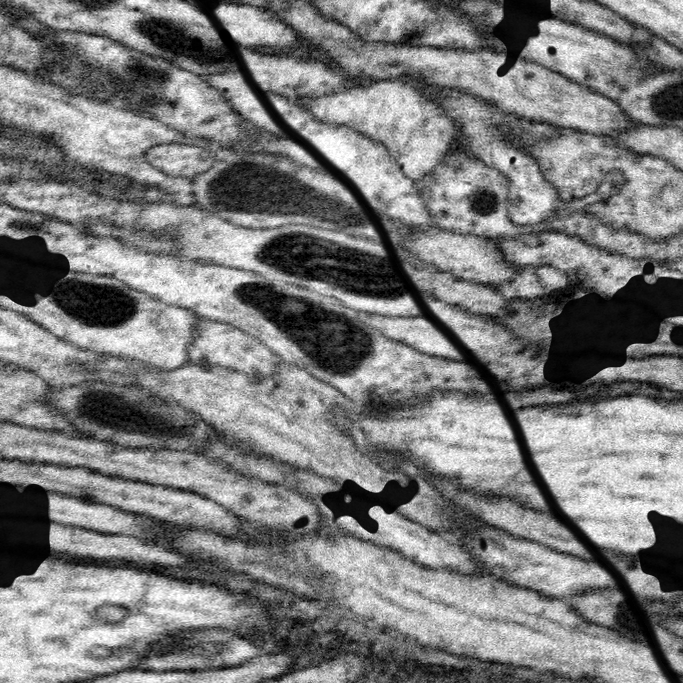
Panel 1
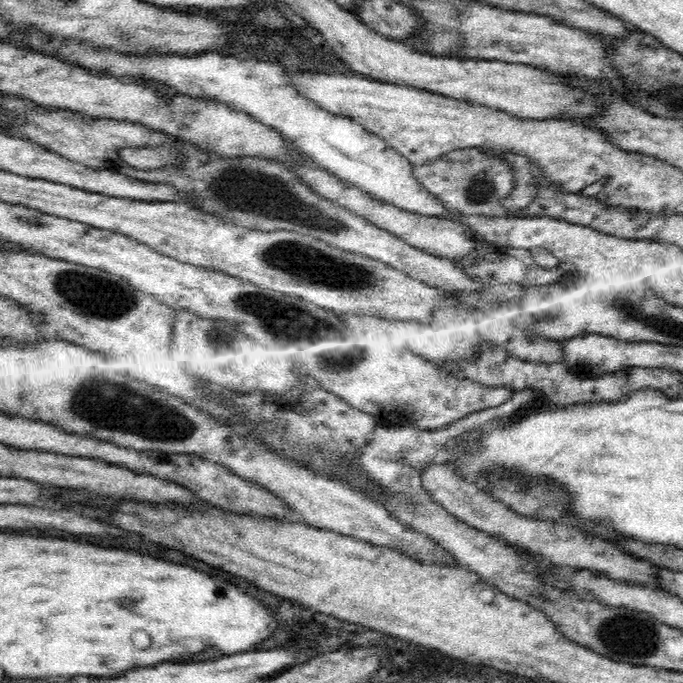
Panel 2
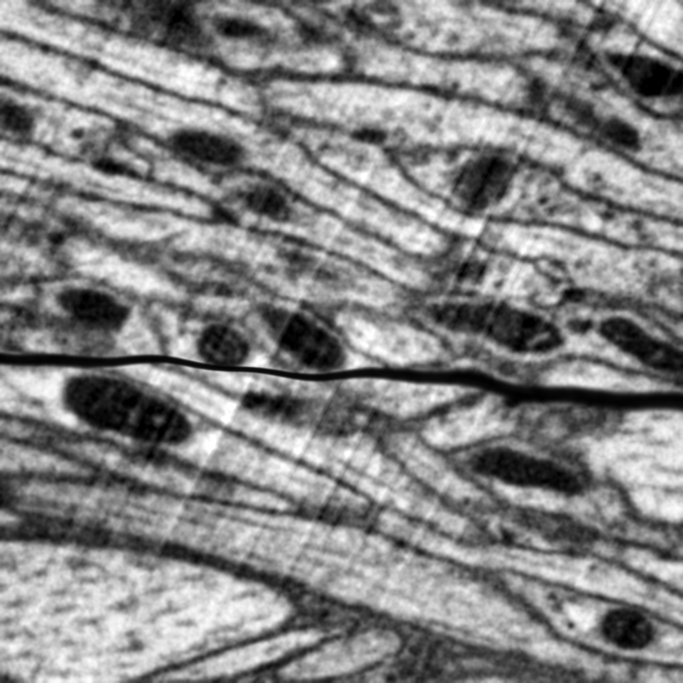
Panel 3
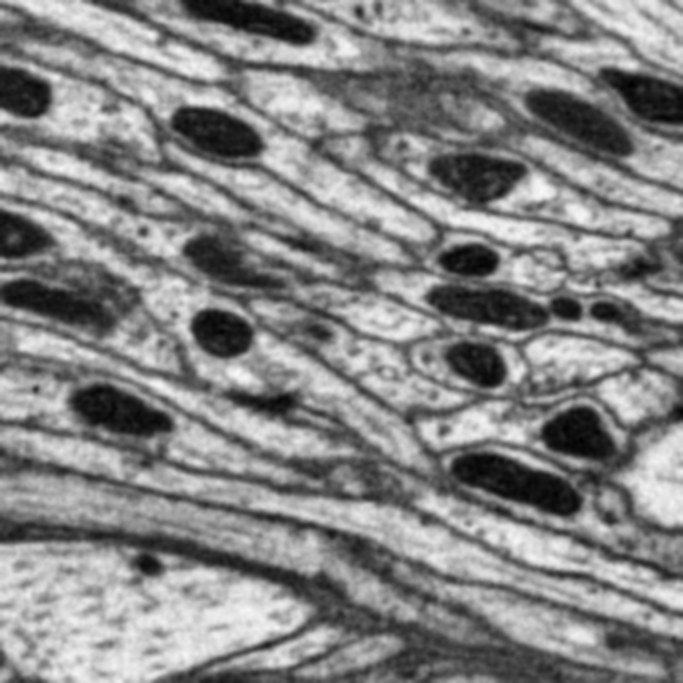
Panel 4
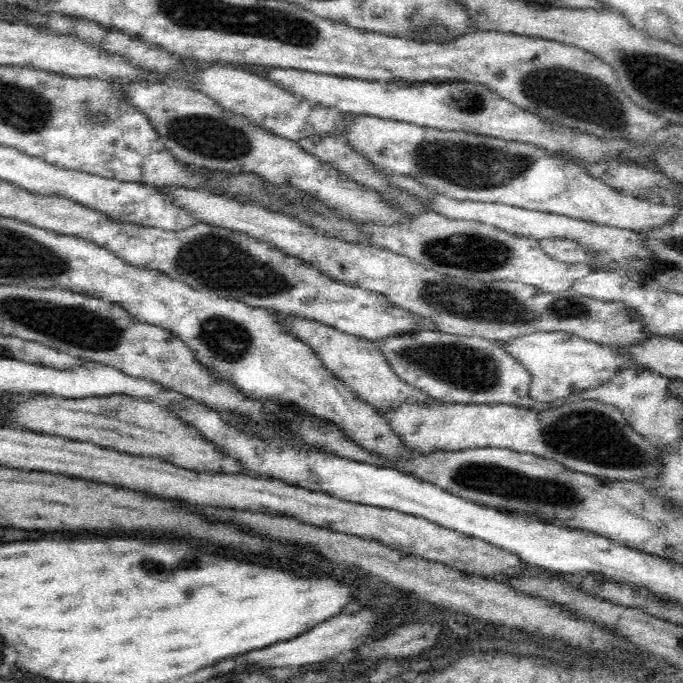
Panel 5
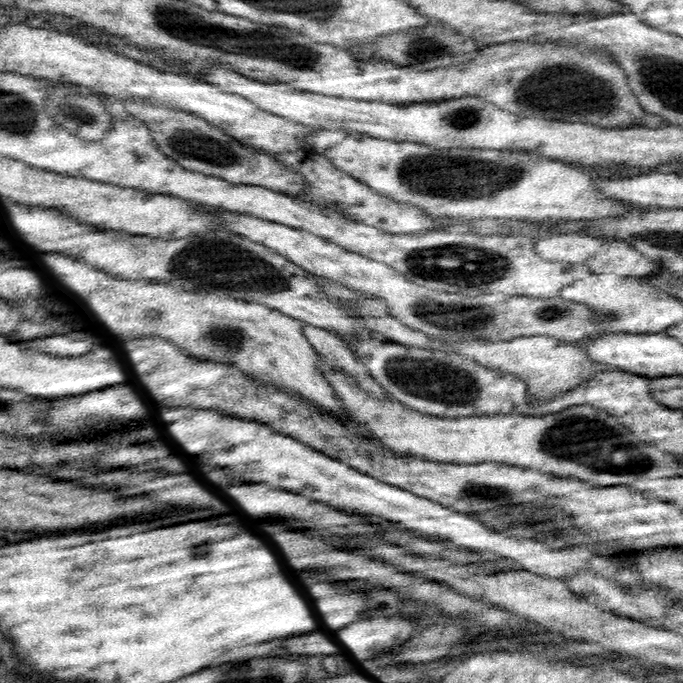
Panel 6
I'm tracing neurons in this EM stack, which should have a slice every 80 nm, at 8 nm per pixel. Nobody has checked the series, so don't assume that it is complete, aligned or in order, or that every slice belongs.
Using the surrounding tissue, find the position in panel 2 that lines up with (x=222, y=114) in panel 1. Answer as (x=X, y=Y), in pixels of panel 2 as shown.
(x=199, y=108)

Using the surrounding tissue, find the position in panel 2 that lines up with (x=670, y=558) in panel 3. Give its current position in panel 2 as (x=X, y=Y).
(x=671, y=567)

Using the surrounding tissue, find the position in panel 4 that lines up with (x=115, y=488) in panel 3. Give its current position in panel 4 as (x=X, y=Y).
(x=109, y=492)

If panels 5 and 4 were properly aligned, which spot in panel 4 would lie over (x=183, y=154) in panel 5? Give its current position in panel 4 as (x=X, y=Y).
(x=190, y=146)

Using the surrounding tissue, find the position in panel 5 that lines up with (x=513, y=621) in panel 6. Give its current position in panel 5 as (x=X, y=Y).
(x=517, y=609)

